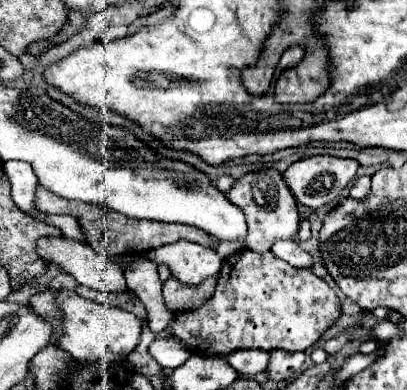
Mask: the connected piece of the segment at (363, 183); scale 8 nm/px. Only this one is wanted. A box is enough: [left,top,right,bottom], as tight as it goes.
[348,175,370,199]

